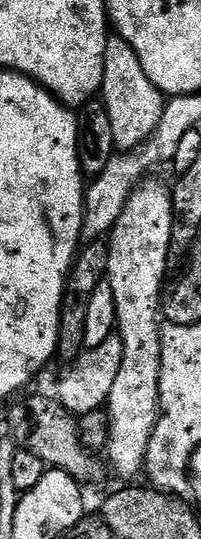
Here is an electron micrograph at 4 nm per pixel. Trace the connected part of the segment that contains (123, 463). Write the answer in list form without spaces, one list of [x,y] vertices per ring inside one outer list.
[[[154,181],[143,182],[134,191],[124,212],[120,212],[120,220],[116,220],[114,229],[108,235],[110,251],[105,281],[109,282],[112,296],[116,300],[116,337],[124,344],[124,360],[120,364],[120,373],[116,375],[116,384],[112,384],[110,393],[110,438],[104,454],[108,459],[109,469],[113,473],[115,470],[122,478],[134,478],[143,473],[148,444],[152,440],[152,432],[160,413],[160,303],[167,285],[166,265],[172,261],[170,241],[174,209],[170,190]]]

